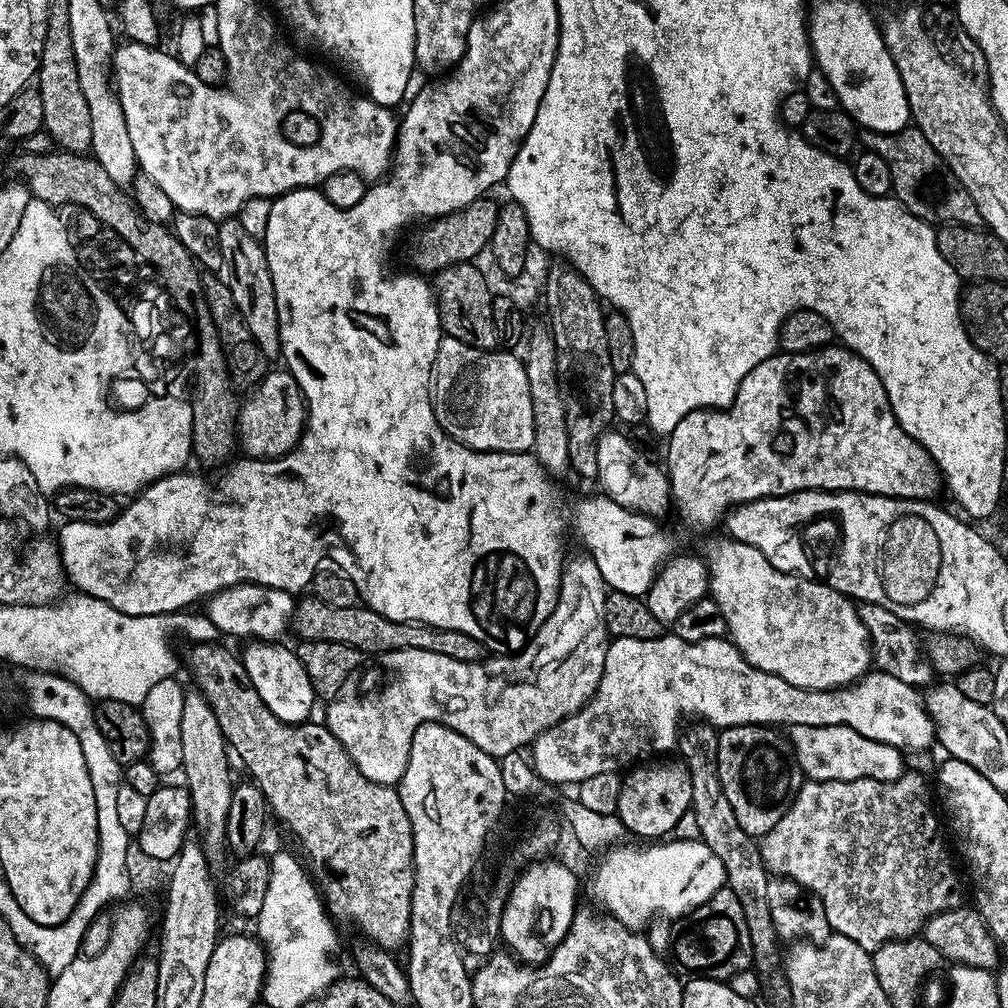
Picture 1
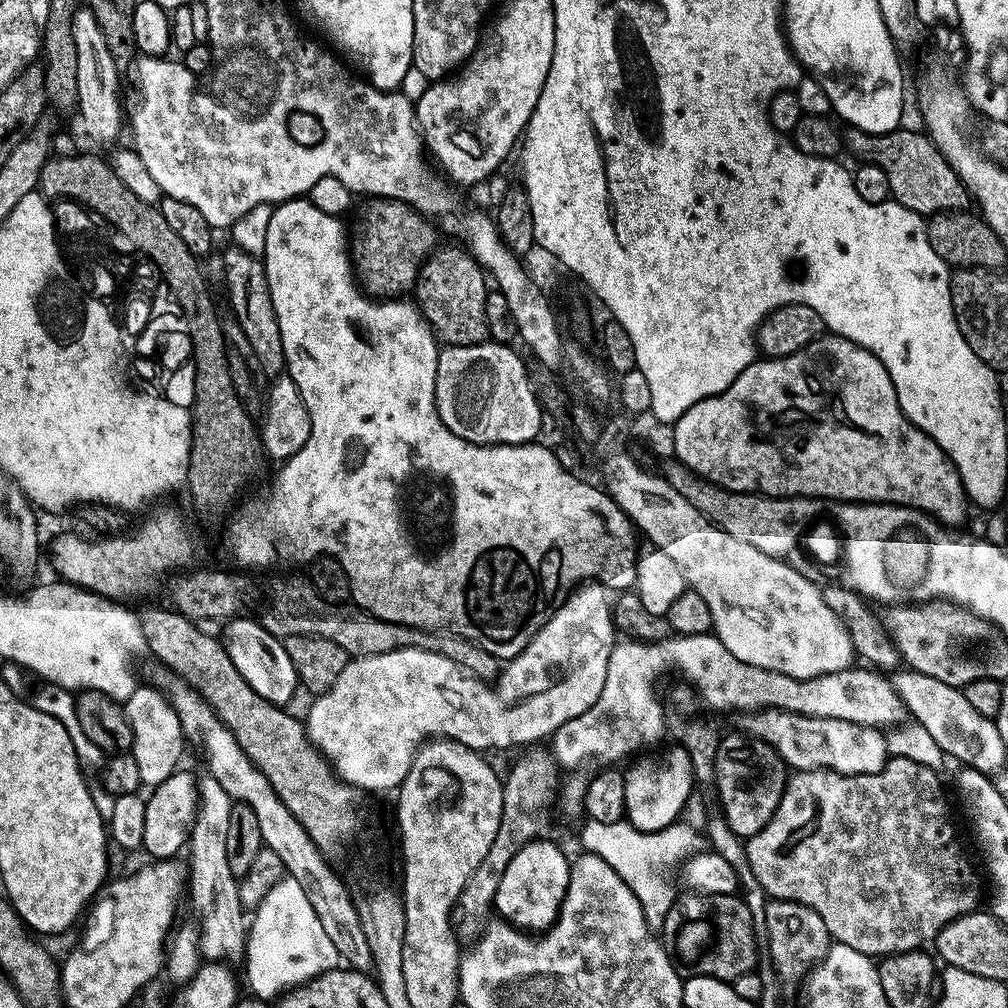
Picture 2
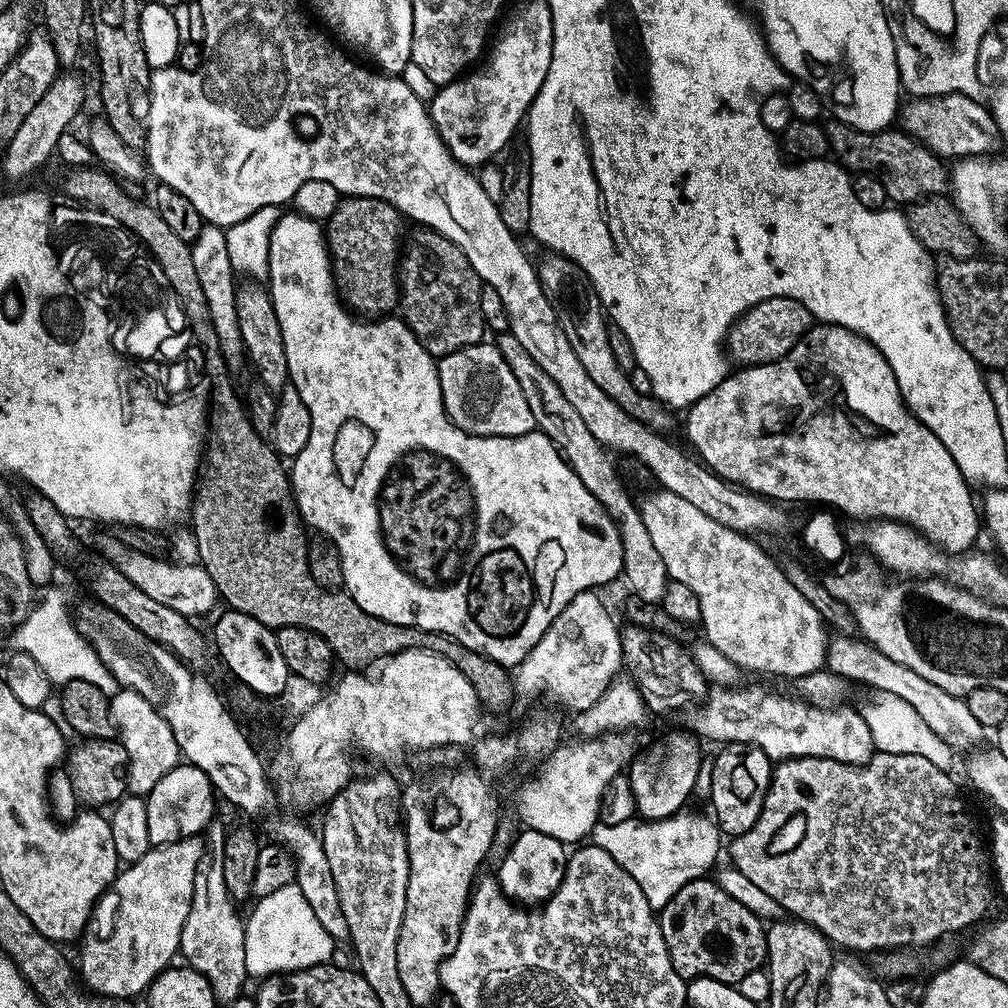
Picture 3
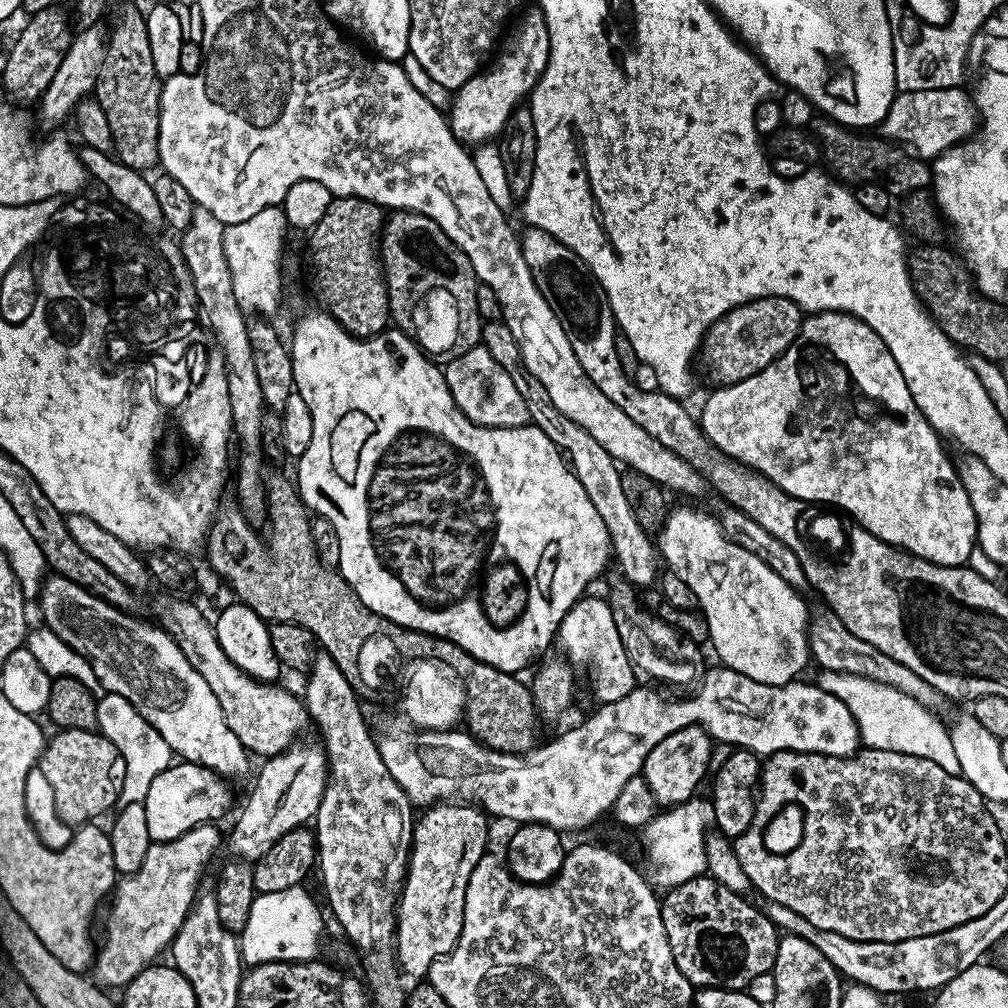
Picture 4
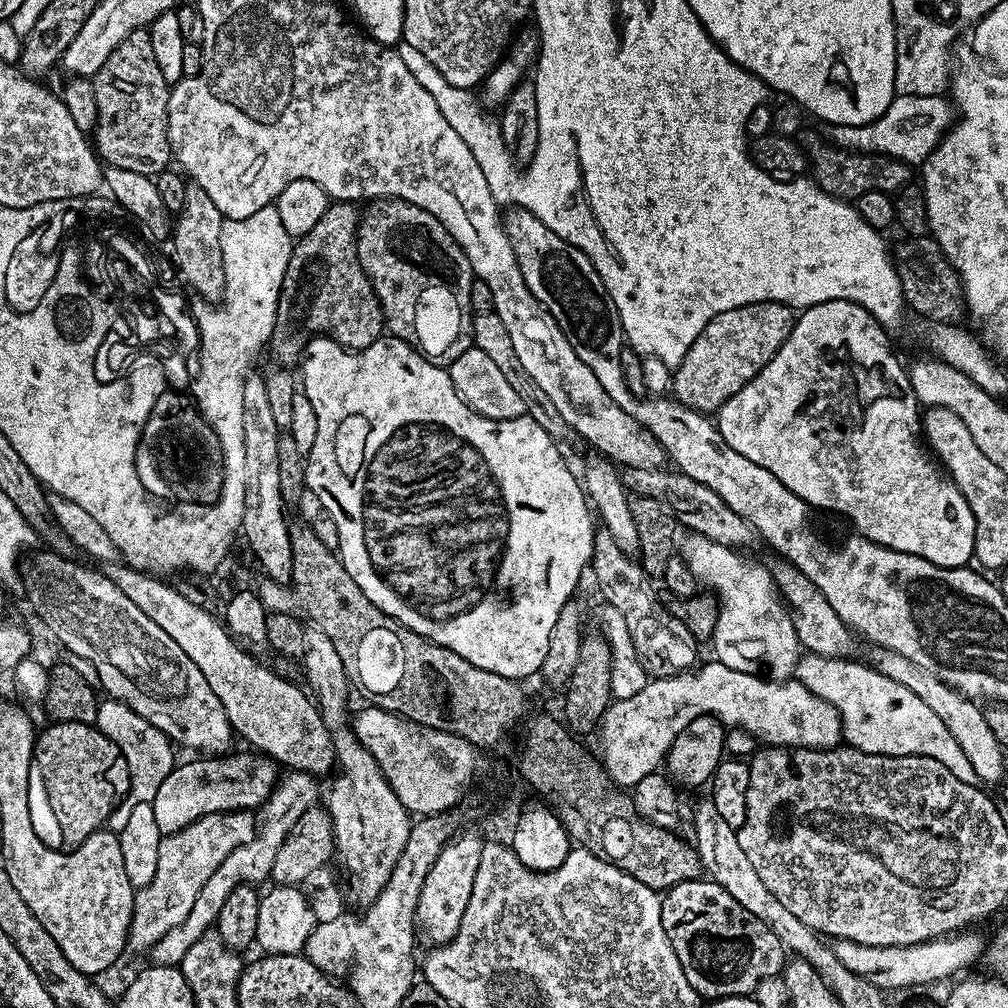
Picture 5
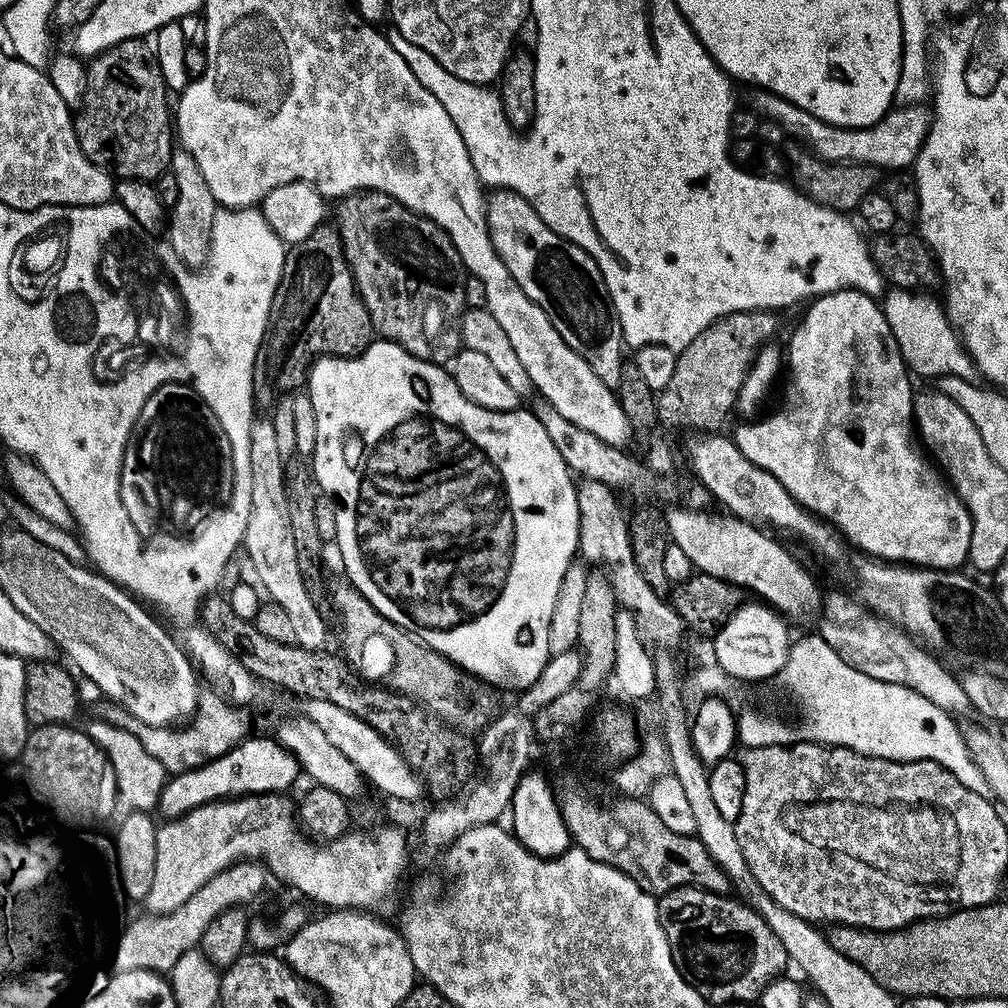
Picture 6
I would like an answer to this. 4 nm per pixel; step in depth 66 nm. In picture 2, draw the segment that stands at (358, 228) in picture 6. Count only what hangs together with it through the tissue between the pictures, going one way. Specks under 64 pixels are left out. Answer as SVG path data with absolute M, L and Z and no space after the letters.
M440 246L420 268L414 285L414 303L441 345L483 344L489 339L486 326L486 298L489 291L486 273L472 255L460 246Z

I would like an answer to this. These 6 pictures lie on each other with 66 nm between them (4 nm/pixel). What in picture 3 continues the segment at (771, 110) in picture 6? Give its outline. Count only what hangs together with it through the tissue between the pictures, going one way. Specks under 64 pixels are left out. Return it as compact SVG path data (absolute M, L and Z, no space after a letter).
M957 92L909 99L902 108L903 131L941 158L988 156L995 153L992 151L1002 143L1002 137L991 111L985 105L983 108L980 102L977 97Z

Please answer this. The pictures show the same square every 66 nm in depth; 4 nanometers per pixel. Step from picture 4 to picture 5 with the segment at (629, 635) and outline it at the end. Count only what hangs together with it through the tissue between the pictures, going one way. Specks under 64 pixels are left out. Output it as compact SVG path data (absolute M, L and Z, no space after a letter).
M606 530L596 533L590 572L596 575L596 584L604 595L603 603L614 606L614 610L618 610L618 614L626 620L626 630L630 630L630 638L645 665L653 664L660 674L675 674L691 669L697 663L698 641L692 637L690 630L686 630L686 626L682 626L682 622L678 622L678 618L674 618L671 610L660 605L652 589L653 581L644 575L639 563L627 556Z

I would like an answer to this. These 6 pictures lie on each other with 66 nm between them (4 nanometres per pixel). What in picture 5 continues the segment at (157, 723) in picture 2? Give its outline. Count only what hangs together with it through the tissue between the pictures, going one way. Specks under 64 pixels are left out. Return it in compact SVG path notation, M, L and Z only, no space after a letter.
M101 699L96 706L95 727L99 728L102 734L109 736L126 758L128 795L119 801L114 812L115 819L122 822L130 818L130 810L134 810L134 806L151 804L154 794L158 794L158 786L162 786L166 774L170 774L174 767L173 745L163 732L158 731L150 722L146 722L146 718L138 715L123 700Z

